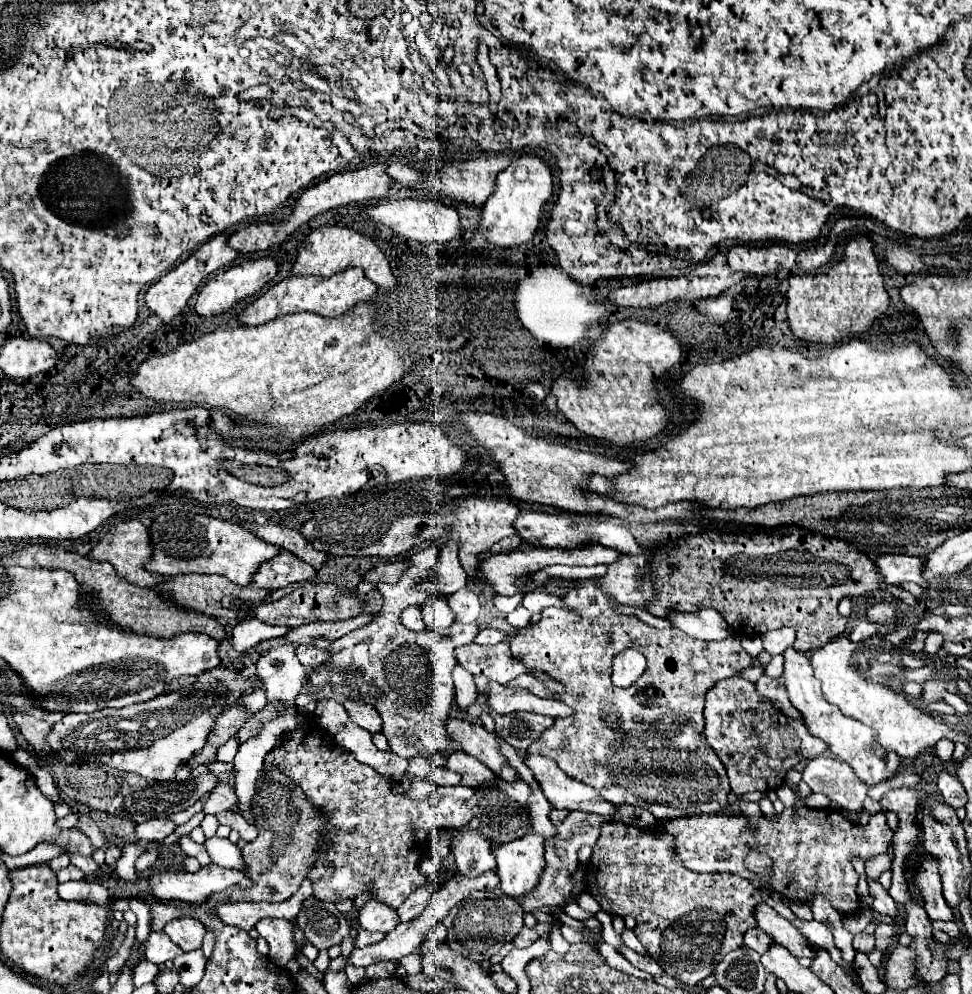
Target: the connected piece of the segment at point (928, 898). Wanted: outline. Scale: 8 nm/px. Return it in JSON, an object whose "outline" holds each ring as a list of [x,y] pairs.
{"outline":[[[932,853],[922,855],[918,871],[914,875],[914,887],[916,887],[930,919],[952,919],[954,917],[942,897],[940,861]]]}

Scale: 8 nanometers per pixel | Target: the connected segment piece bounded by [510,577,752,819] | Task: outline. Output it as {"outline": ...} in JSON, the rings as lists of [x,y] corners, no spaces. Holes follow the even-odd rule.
{"outline":[[[596,577],[578,579],[574,587],[568,587],[560,595],[560,599],[566,607],[544,609],[538,625],[522,629],[510,641],[512,655],[528,669],[542,669],[564,683],[564,695],[568,697],[566,705],[572,709],[570,717],[554,719],[554,725],[534,741],[528,753],[554,759],[566,775],[594,787],[614,805],[642,807],[658,819],[720,811],[728,803],[726,797],[730,785],[724,765],[710,745],[706,745],[702,715],[704,693],[716,681],[750,667],[752,657],[742,649],[740,639],[730,635],[724,641],[702,641],[676,627],[656,629],[640,621],[636,615],[618,613],[618,603],[612,595],[602,591],[600,579]],[[628,647],[644,653],[648,667],[632,687],[618,689],[610,679],[612,657]]]}

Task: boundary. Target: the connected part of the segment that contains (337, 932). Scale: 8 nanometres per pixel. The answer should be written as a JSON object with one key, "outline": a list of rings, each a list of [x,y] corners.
{"outline":[[[316,897],[302,903],[302,913],[298,913],[296,921],[306,939],[318,949],[328,949],[350,935],[350,923],[336,905],[318,901]]]}

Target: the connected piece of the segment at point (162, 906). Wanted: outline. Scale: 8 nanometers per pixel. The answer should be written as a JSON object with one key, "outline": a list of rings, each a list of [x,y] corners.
{"outline":[[[150,903],[150,928],[152,931],[163,930],[166,922],[186,915],[184,909],[168,903]]]}

